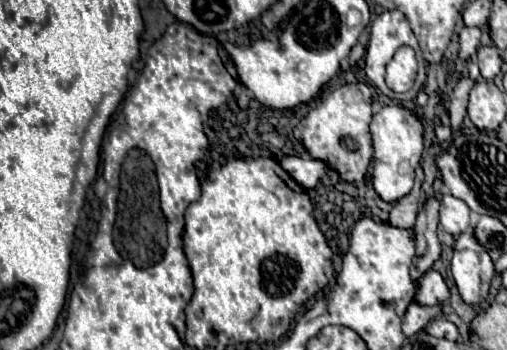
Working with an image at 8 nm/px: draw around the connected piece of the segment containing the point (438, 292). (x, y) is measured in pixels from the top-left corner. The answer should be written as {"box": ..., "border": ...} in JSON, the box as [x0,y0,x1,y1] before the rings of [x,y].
{"box":[415,276,449,306],"border":[[[421,276],[417,280],[415,302],[419,306],[443,304],[449,298],[449,288],[441,276]]]}

